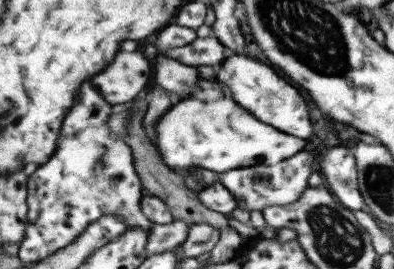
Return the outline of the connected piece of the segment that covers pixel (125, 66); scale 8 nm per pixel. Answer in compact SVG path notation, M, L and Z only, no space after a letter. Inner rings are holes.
M122 50L118 60L114 60L114 64L92 82L102 88L102 96L106 96L110 104L124 104L132 102L142 90L146 90L152 74L152 64L142 52Z

